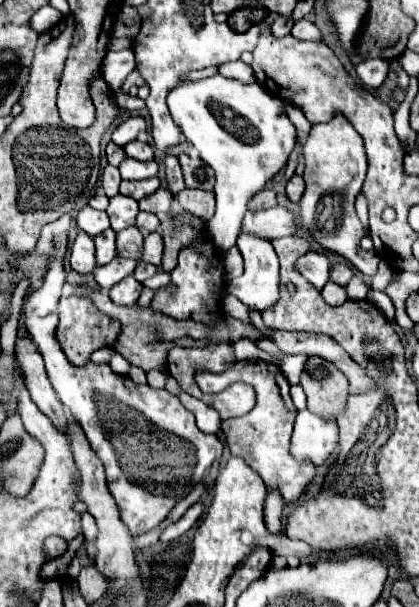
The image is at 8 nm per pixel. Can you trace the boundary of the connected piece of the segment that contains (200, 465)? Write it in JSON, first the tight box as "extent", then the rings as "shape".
{"extent":[24,236,224,536],"shape":[[[62,236],[48,252],[48,270],[42,286],[24,298],[24,322],[40,354],[44,354],[46,372],[60,402],[80,422],[92,450],[104,464],[108,488],[120,508],[122,522],[132,536],[140,536],[156,528],[168,516],[172,506],[202,482],[204,472],[214,462],[222,460],[224,444],[214,434],[198,430],[194,414],[168,390],[136,384],[128,376],[112,372],[108,364],[86,362],[84,366],[74,366],[66,360],[54,334],[58,300],[66,282],[66,244],[68,238]]]}

